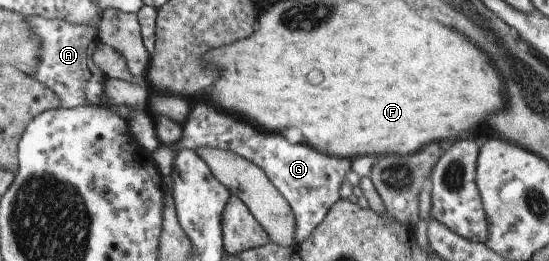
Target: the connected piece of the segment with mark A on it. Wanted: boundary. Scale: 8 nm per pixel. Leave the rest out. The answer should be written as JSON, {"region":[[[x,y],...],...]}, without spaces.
{"region":[[[30,16],[24,19],[33,36],[41,41],[39,62],[32,77],[47,85],[59,97],[60,107],[102,106],[116,112],[121,118],[129,117],[129,111],[124,106],[112,106],[103,99],[103,81],[106,77],[91,61],[91,53],[98,41],[96,28],[56,18],[49,20],[40,16]]]}

